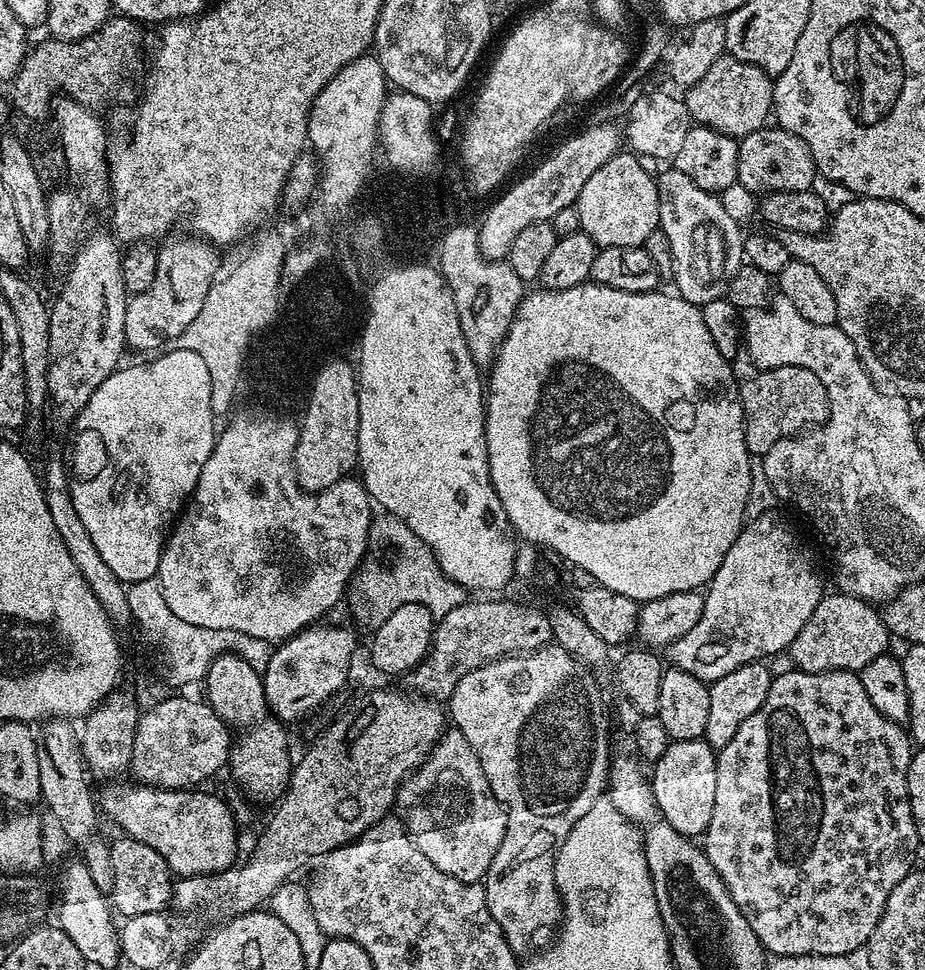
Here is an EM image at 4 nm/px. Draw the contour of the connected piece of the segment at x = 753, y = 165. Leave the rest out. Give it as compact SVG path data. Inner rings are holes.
M765 126L746 134L739 141L738 174L739 187L748 192L771 194L773 192L806 192L818 175L810 150L797 136L779 126Z

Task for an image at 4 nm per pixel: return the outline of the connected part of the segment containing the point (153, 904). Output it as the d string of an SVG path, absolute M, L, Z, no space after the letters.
M119 838L112 840L111 854L113 864L113 890L110 895L110 904L117 913L121 912L121 917L127 918L138 914L154 914L164 912L172 903L172 886L174 883L174 873L168 868L168 863L158 854L158 850L150 850L146 842L138 842L131 838Z

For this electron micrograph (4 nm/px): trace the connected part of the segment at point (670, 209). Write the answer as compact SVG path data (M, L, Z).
M668 166L664 173L659 173L656 185L660 203L659 231L662 239L670 242L671 279L676 280L675 291L683 300L697 306L725 299L734 274L745 263L745 233L740 232L719 195L694 186L694 182L676 167Z

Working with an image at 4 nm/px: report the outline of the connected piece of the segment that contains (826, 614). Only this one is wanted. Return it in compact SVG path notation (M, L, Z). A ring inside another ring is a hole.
M825 594L814 606L810 622L798 630L790 649L795 667L802 672L854 672L859 674L874 658L889 651L890 633L884 617L867 600L843 594Z

